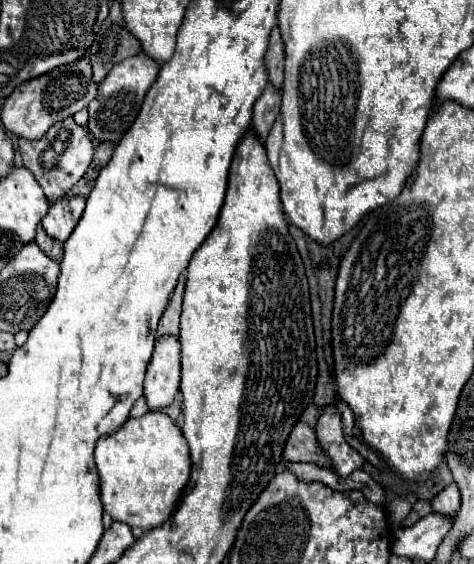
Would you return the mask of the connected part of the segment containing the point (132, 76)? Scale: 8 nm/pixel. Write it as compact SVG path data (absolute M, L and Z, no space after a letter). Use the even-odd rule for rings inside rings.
M137 54L137 56L127 58L127 60L119 62L117 66L113 66L113 70L107 74L107 78L99 84L97 98L91 100L91 104L89 104L89 122L87 122L89 134L99 142L117 144L125 136L125 132L129 130L133 120L137 118L143 98L145 98L149 86L155 82L157 74L159 74L159 64L153 62L151 58L147 58L145 54Z

